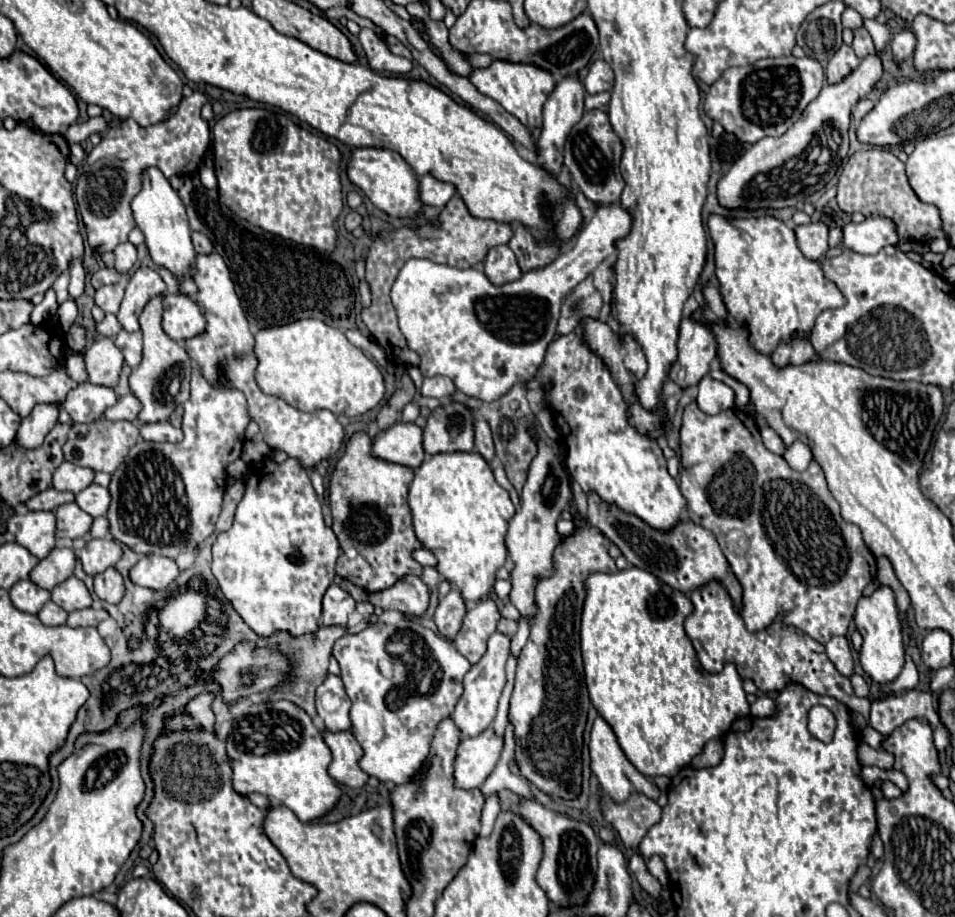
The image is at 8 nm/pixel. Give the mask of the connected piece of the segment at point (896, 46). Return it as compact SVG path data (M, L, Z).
M903 29L903 31L895 33L895 35L893 35L893 41L891 41L893 57L895 57L897 61L903 59L903 57L911 57L913 51L915 51L915 43L917 43L917 39L915 39L913 31Z

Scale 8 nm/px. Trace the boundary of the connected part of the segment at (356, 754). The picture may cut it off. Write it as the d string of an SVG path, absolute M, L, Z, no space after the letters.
M351 731L341 733L325 733L325 743L333 753L333 761L329 765L329 775L341 785L359 789L365 787L369 775L361 771L359 759L363 757L363 749L353 737Z

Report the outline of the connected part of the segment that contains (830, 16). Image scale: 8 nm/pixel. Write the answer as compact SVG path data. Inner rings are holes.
M833 1L821 5L805 19L799 31L797 45L805 51L807 57L825 63L843 45L843 37L841 37L843 11L845 11L845 3Z

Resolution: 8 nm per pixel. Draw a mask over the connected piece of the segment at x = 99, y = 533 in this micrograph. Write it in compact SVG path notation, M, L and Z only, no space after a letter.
M97 517L93 521L93 527L89 531L91 537L107 537L109 535L109 527L107 527L107 519L105 517Z

